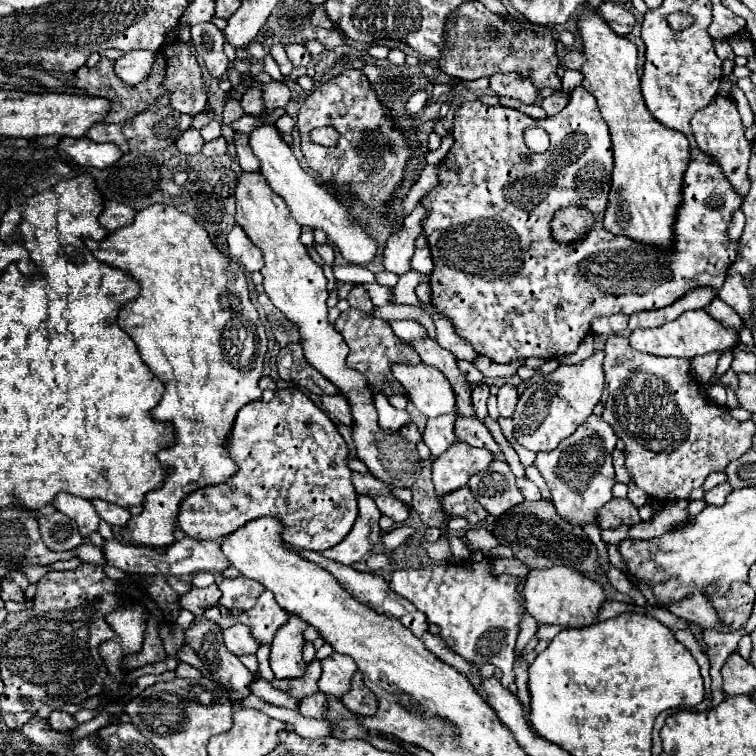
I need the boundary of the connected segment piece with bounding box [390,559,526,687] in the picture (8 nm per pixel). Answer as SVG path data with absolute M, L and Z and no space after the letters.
M482 559L478 563L466 561L462 565L446 563L446 565L428 565L420 569L396 569L390 577L390 587L400 597L408 599L428 617L428 623L436 623L442 631L440 637L466 661L474 663L476 667L482 667L486 663L496 665L502 669L504 677L502 683L508 687L514 681L514 645L516 637L520 633L520 621L526 615L526 607L522 603L522 595L518 593L520 579L514 575L492 575L490 559Z

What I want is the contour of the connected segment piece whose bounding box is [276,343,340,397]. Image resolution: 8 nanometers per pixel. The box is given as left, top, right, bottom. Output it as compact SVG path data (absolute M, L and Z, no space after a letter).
M290 343L290 345L282 347L276 357L276 367L278 367L278 375L290 385L308 389L320 397L322 395L340 395L340 389L336 389L336 385L332 381L324 379L304 359L300 343Z

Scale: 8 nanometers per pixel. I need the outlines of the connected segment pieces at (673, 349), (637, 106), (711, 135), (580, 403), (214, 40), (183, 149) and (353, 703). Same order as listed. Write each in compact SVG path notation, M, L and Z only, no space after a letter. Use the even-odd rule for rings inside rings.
M696 309L696 311L686 311L682 313L678 319L662 325L662 327L654 327L654 329L636 329L628 335L630 345L636 351L642 353L650 353L650 355L660 355L660 357L684 357L684 359L692 359L696 355L706 355L712 351L726 351L732 349L738 341L738 333L732 329L722 327L716 319L712 319L704 309Z
M582 11L578 19L578 31L584 45L586 63L582 65L584 81L588 93L592 93L598 101L598 109L604 121L610 127L612 149L614 149L614 171L612 171L612 189L608 195L608 207L604 213L604 229L612 235L626 235L636 243L652 245L662 251L674 249L674 223L682 203L682 177L690 163L690 145L684 133L664 127L660 121L652 117L648 111L642 91L640 91L640 75L636 61L636 45L626 37L616 35L606 21L596 11Z
M716 97L708 107L694 113L692 133L696 137L700 151L704 151L712 159L716 159L716 163L722 167L724 175L734 185L734 189L740 191L742 195L746 195L748 189L750 189L750 181L748 181L748 175L746 175L748 157L750 157L750 141L746 141L746 137L744 137L744 125L740 121L736 103L728 97Z
M596 351L590 359L578 365L560 365L556 371L548 375L534 377L532 385L524 389L524 395L520 395L516 411L512 415L516 419L514 439L522 447L540 453L540 451L556 449L562 439L572 435L576 427L586 421L586 417L600 401L600 393L604 387L602 359L604 359L604 351ZM520 421L524 423L524 431Z
M198 23L190 27L192 47L204 61L206 69L220 79L228 69L228 57L224 53L224 35L214 23Z
M188 129L182 133L182 137L176 141L176 147L180 153L186 153L186 155L194 155L194 153L200 153L204 145L204 139L200 135L198 129Z
M356 671L356 675L352 677L352 689L340 701L352 713L358 713L358 715L374 715L378 709L376 695L372 695L372 691L364 685L360 671Z

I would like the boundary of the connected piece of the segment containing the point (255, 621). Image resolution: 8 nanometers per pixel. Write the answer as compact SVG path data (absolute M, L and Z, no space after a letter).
M264 591L256 605L248 611L244 611L238 617L225 617L225 622L222 622L222 616L218 606L208 608L204 612L207 619L216 621L223 629L229 628L237 622L244 623L250 627L252 635L264 645L264 643L272 643L274 633L280 625L284 625L288 621L288 611L280 609L280 605L276 603L276 599L272 599L272 591Z

